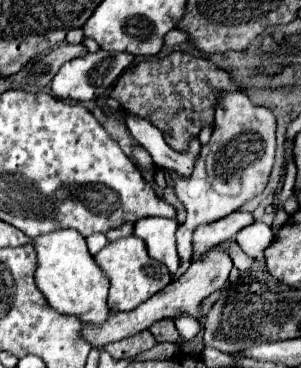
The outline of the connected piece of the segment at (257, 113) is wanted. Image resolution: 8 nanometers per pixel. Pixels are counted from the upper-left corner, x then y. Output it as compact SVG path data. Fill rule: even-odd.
M240 90L218 92L216 128L210 142L202 146L192 176L170 172L174 192L188 212L186 222L176 232L177 252L182 260L192 260L192 236L200 224L210 224L236 212L244 202L264 190L274 164L274 132L276 116L270 108L254 106Z

